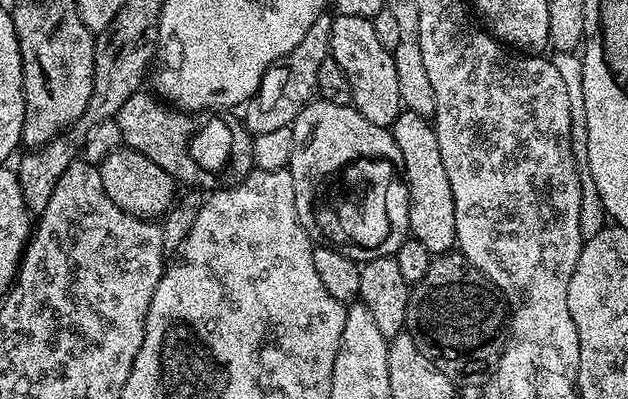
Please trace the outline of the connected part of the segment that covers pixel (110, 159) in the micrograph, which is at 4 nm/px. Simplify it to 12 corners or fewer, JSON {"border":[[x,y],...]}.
{"border":[[121,145],[98,164],[106,197],[159,220],[178,195],[166,169]]}

